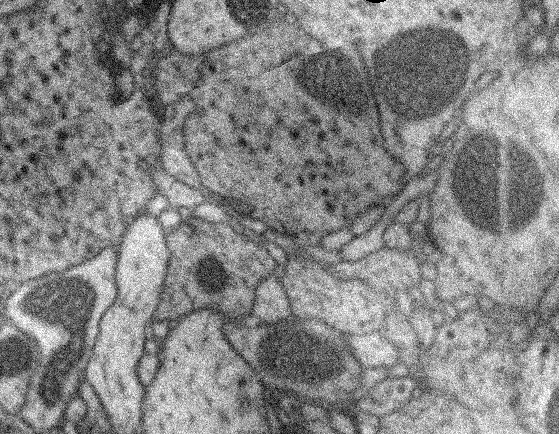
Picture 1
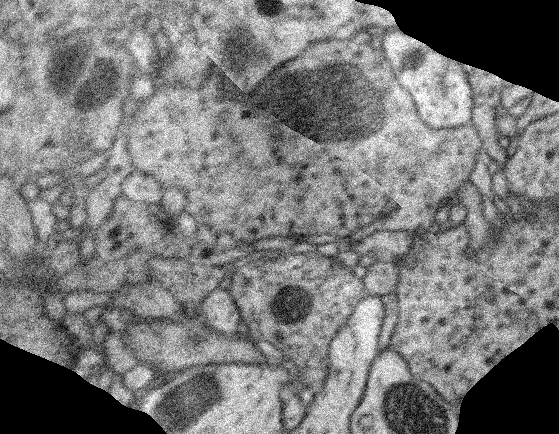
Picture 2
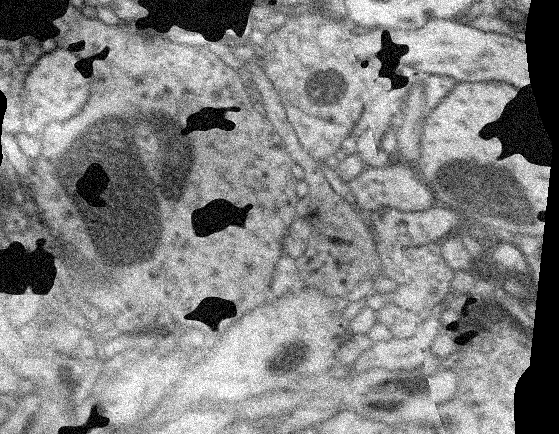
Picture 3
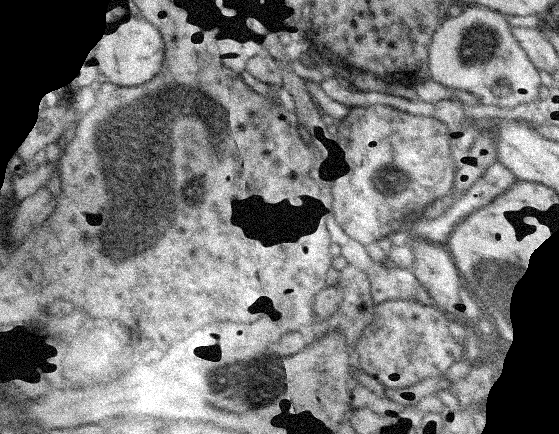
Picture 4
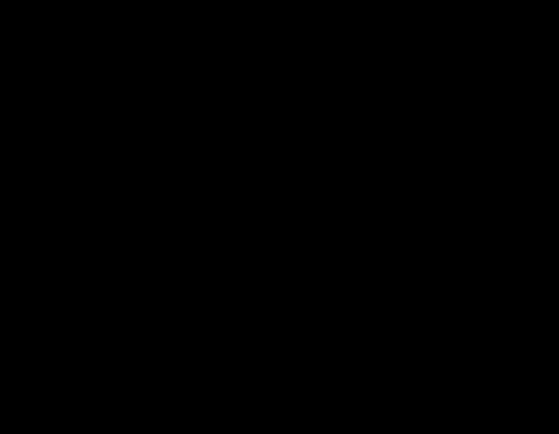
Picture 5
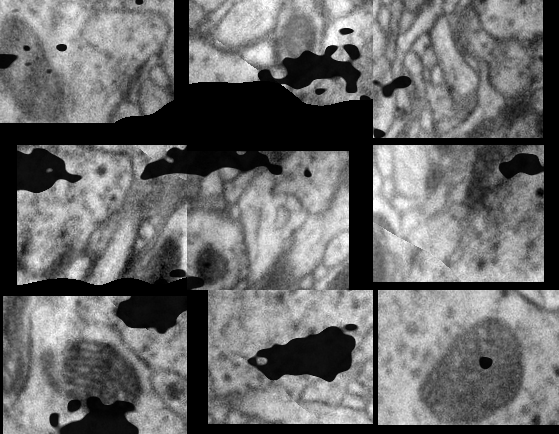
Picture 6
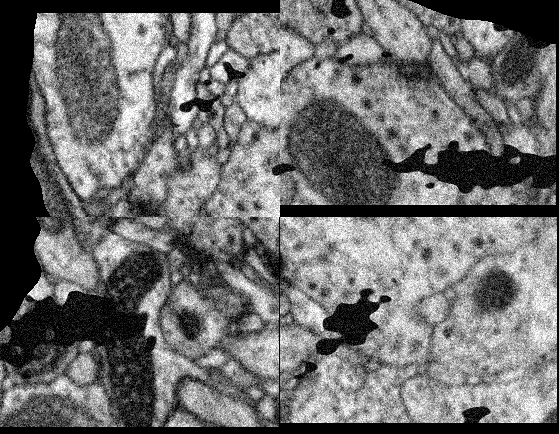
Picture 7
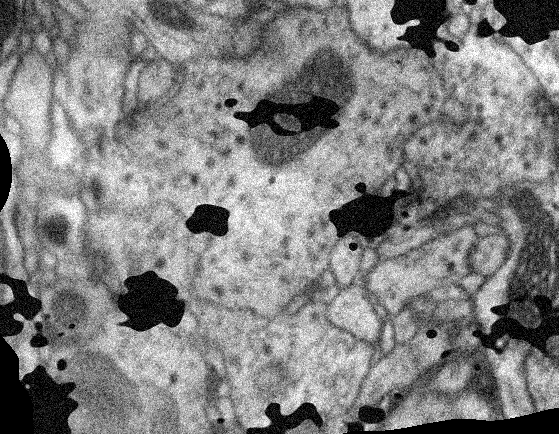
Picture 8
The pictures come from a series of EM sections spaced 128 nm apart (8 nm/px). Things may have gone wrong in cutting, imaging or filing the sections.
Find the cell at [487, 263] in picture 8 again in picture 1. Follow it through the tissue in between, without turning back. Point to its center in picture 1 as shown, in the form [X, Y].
[210, 267]

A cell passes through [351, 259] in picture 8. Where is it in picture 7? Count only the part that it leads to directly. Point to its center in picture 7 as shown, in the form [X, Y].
[304, 311]

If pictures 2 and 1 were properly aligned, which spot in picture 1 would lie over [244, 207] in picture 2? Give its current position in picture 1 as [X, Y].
[297, 214]

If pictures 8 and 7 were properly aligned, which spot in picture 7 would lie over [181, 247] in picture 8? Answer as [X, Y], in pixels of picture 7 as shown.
[473, 313]

